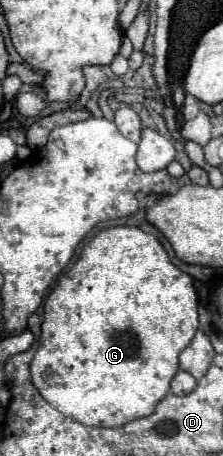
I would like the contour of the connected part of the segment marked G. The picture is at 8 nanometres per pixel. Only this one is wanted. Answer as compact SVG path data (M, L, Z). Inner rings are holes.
M115 225L115 227L101 229L97 235L93 235L87 241L87 245L81 251L81 257L75 261L75 265L69 271L65 271L61 275L61 279L57 281L57 285L51 289L51 293L47 295L47 299L43 303L43 323L41 323L39 347L37 347L35 357L31 361L33 385L39 389L43 399L47 399L47 403L51 403L57 411L61 411L63 415L67 415L67 417L71 417L71 419L75 419L83 425L121 427L121 425L125 425L133 419L151 415L155 405L165 395L169 395L169 389L171 393L171 379L179 371L179 353L191 343L197 327L199 327L199 321L197 321L197 291L195 291L195 285L193 285L193 277L183 273L179 267L175 267L171 263L171 259L167 257L167 251L159 243L159 239L153 237L151 233L141 231L139 227L129 227L129 225Z

